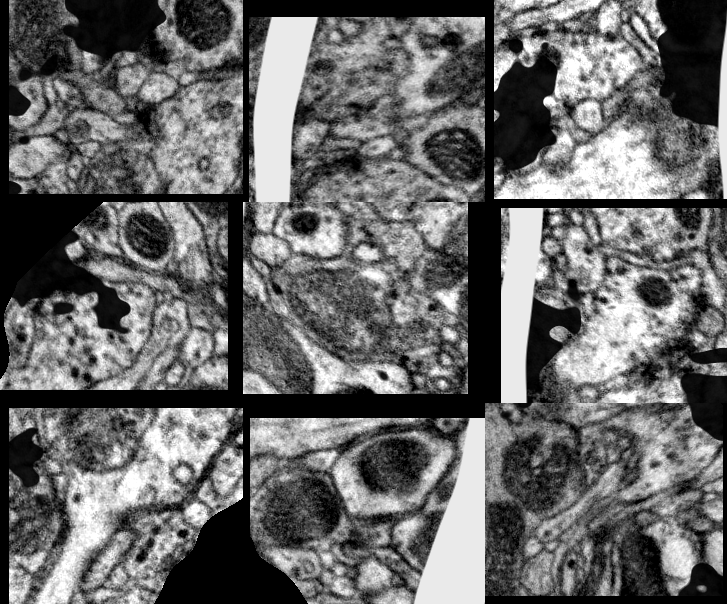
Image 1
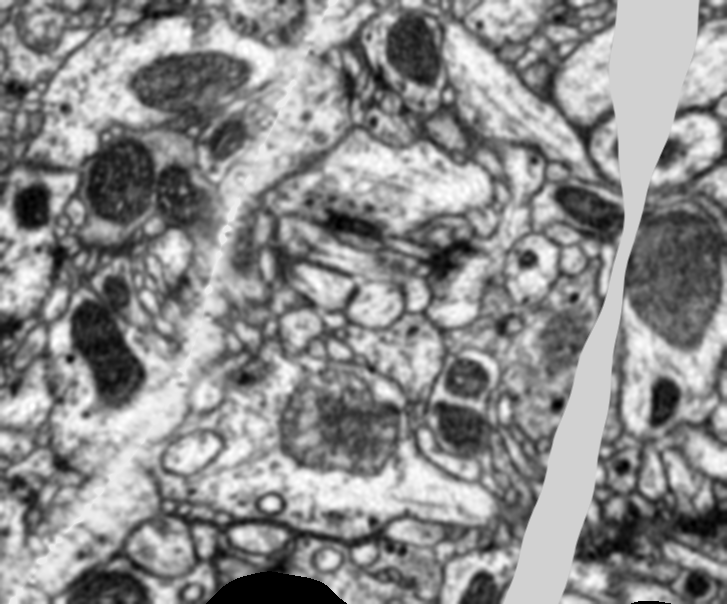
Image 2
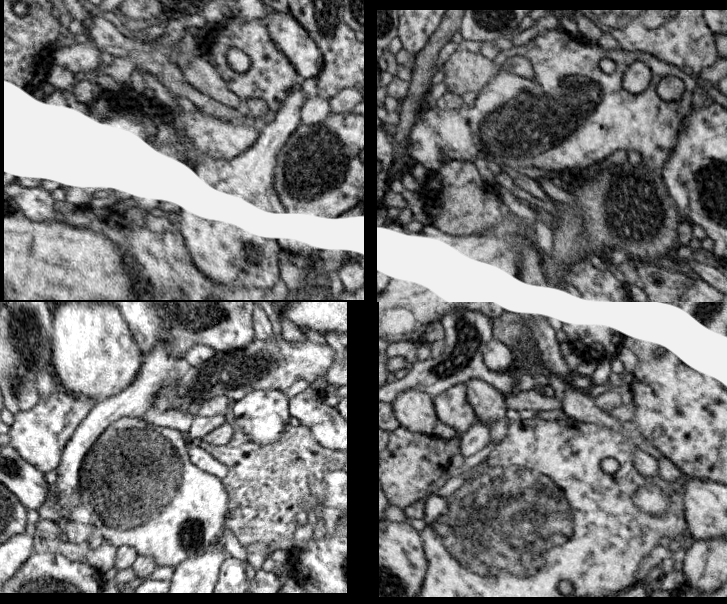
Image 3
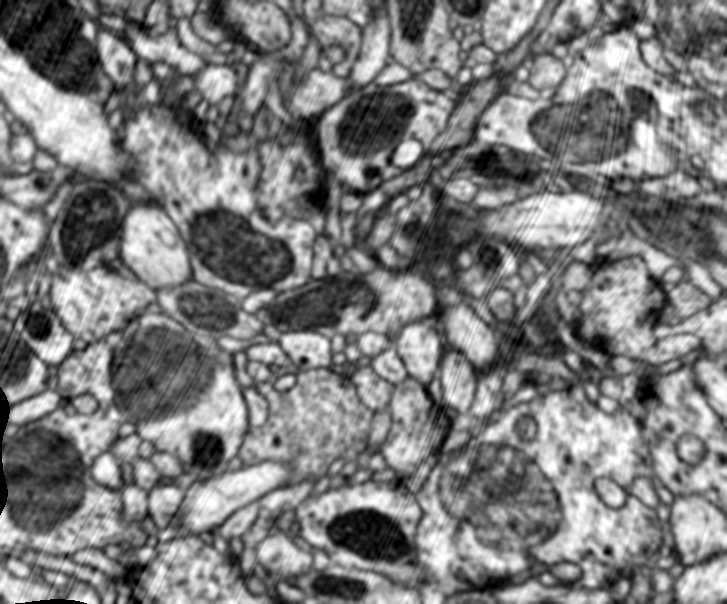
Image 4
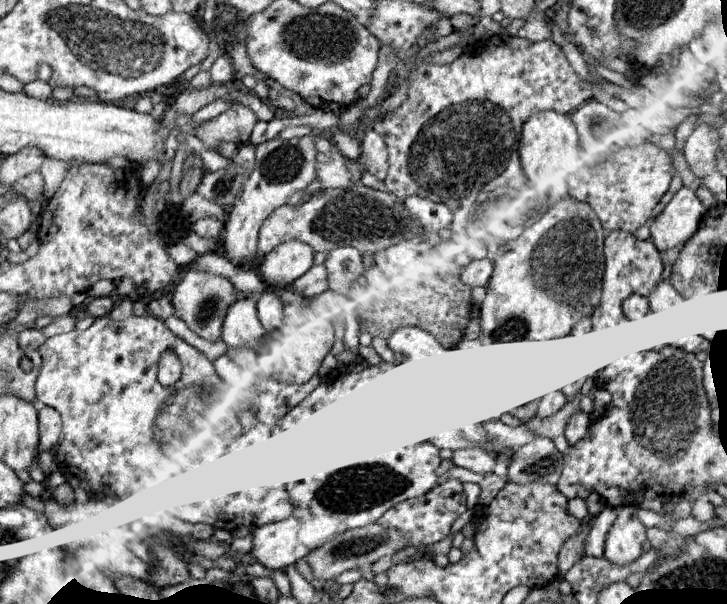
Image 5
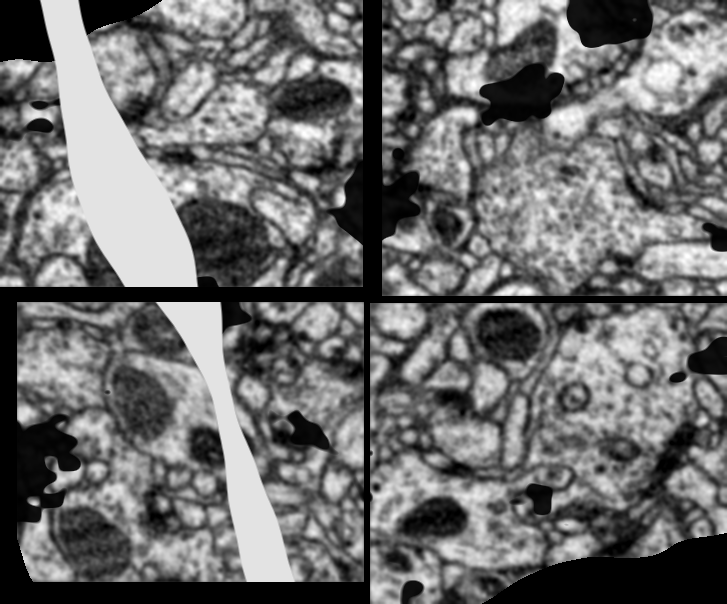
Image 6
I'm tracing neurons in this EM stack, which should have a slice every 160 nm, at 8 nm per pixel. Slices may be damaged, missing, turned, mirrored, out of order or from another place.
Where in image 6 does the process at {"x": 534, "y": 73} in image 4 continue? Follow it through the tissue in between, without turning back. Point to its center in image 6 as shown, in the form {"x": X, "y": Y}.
{"x": 467, "y": 36}

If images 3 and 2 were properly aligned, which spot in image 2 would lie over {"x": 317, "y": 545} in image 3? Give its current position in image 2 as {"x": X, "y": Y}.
{"x": 489, "y": 436}

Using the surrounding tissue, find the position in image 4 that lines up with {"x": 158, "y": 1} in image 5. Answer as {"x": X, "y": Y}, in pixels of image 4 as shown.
{"x": 538, "y": 89}

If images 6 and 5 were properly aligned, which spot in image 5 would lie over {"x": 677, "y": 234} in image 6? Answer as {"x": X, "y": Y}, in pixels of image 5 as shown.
{"x": 21, "y": 280}

